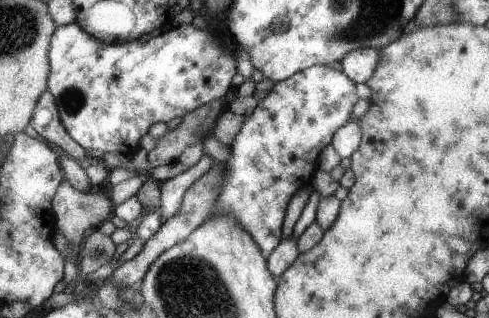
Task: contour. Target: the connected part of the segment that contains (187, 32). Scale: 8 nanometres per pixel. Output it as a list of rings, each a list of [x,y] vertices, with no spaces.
[[[76,21],[59,26],[51,40],[48,89],[56,97],[67,131],[85,149],[103,153],[132,155],[139,149],[139,138],[150,125],[182,117],[192,109],[225,95],[235,73],[235,63],[227,49],[217,43],[208,29],[196,29],[191,24],[168,26],[158,35],[133,43],[108,44],[85,31]]]

